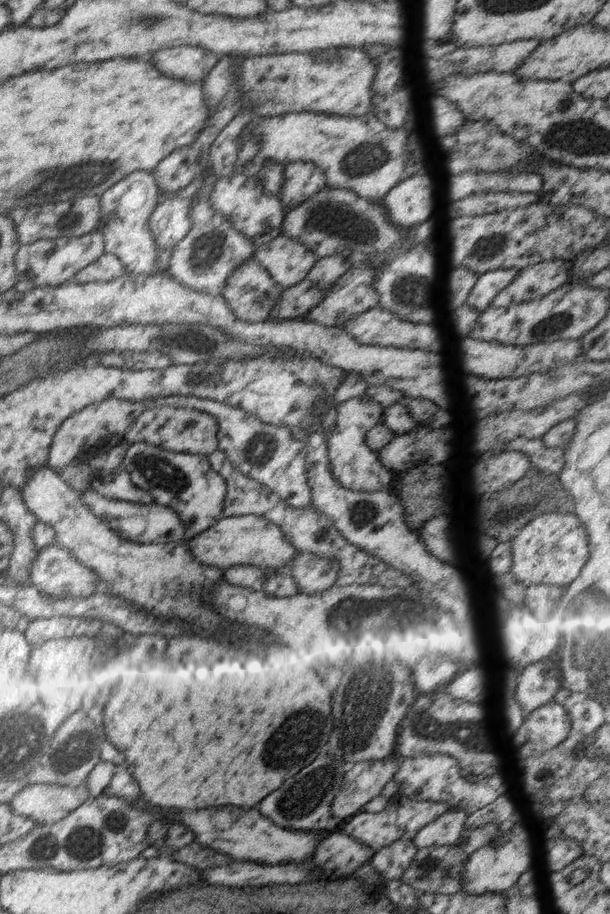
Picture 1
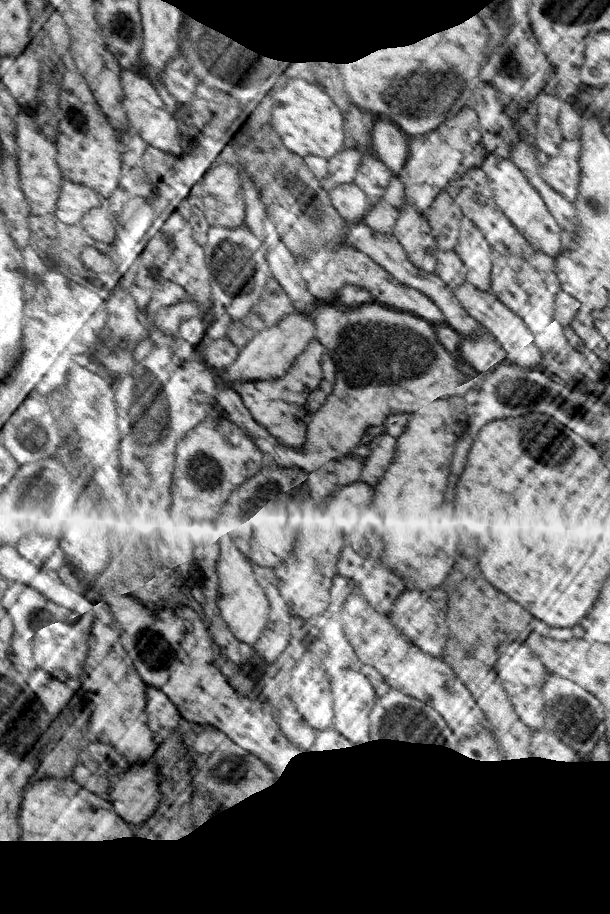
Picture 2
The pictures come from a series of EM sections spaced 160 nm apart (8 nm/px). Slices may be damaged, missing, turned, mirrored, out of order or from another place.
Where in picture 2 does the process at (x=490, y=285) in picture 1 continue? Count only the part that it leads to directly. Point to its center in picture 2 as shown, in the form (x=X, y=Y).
(x=74, y=200)

